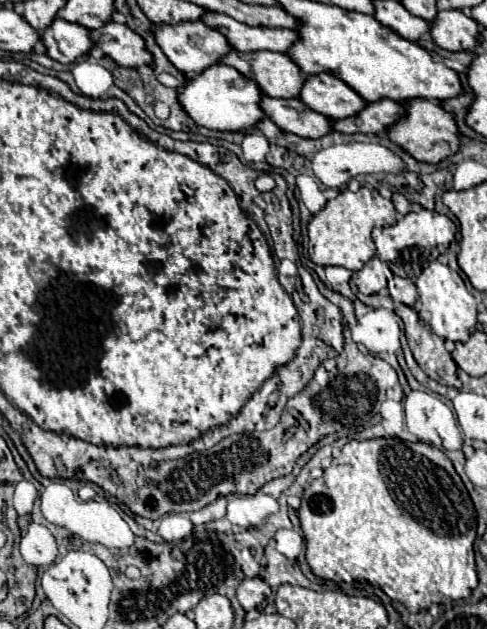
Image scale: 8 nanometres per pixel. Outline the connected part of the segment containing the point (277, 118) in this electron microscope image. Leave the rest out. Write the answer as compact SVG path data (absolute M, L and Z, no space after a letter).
M264 97L262 109L266 111L266 117L286 133L294 133L306 139L320 139L334 131L334 119L308 109L308 105L304 105L304 101L300 99Z

